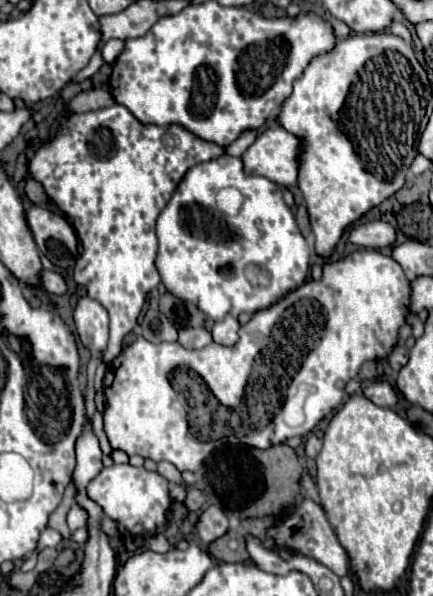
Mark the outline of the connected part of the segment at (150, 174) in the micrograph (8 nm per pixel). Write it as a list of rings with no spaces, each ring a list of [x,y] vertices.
[[[113,104],[109,108],[101,108],[97,112],[85,114],[69,114],[69,118],[59,128],[57,136],[43,144],[33,158],[29,160],[29,172],[35,180],[39,180],[47,192],[47,196],[59,206],[59,210],[69,218],[73,224],[81,244],[83,254],[75,264],[75,282],[87,288],[87,294],[101,302],[109,312],[109,346],[103,354],[103,362],[109,364],[121,352],[121,340],[125,334],[133,330],[145,298],[151,288],[155,288],[161,278],[155,268],[155,254],[157,254],[157,236],[155,236],[155,220],[161,210],[171,200],[177,184],[183,180],[189,168],[199,162],[215,160],[225,154],[225,148],[207,140],[201,140],[187,132],[181,126],[169,126],[179,136],[179,146],[169,152],[163,142],[161,134],[167,128],[155,124],[141,124],[125,106]]]

